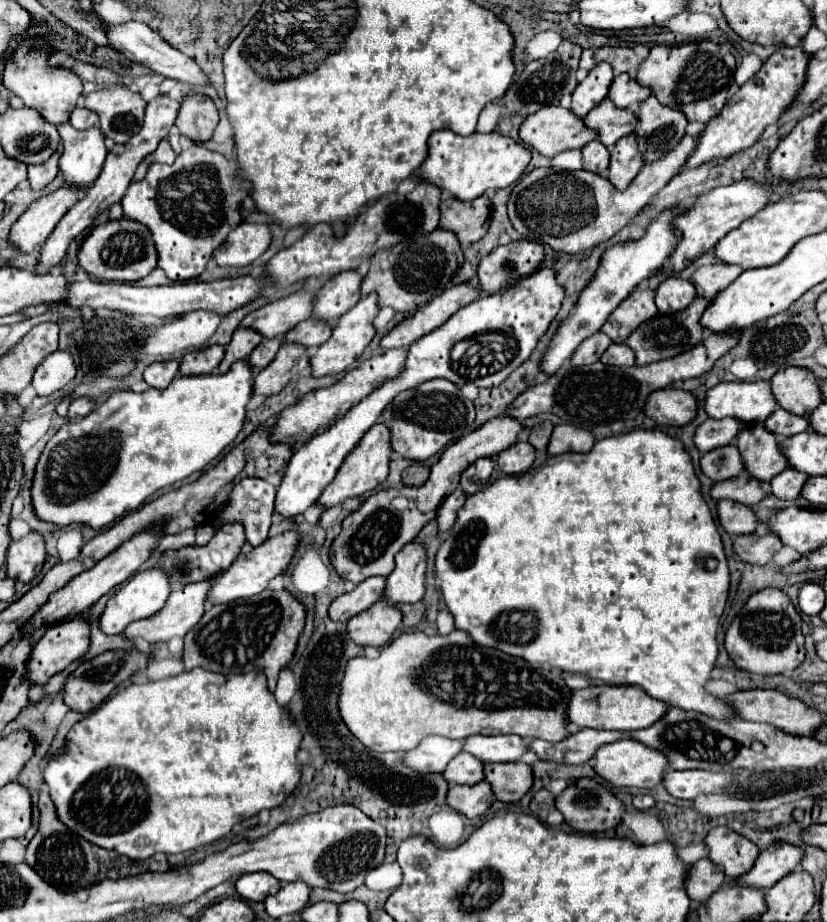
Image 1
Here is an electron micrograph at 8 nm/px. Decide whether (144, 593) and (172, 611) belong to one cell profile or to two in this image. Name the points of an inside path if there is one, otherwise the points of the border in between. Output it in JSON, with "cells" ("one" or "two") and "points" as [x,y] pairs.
{"cells":"two","points":[[122,634],[122,631],[130,623],[145,619],[160,611],[168,600],[171,588]]}

